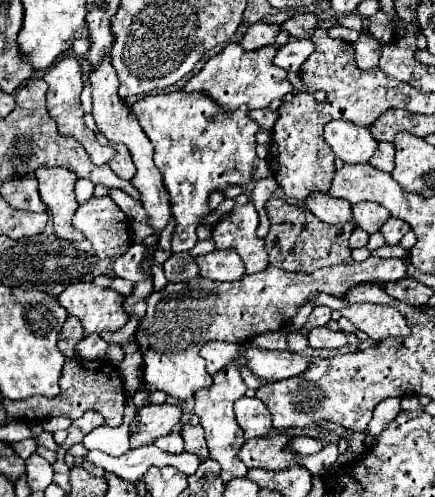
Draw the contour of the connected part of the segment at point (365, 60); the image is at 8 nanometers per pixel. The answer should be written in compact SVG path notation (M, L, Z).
M361 34L355 42L353 42L353 48L355 48L355 60L357 60L357 66L361 70L369 70L369 68L375 68L379 58L381 58L381 44L371 38L369 34Z

